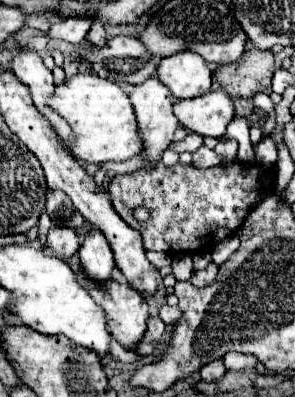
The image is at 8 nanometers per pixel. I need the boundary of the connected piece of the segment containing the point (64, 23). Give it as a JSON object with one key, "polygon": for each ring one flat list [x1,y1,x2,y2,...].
{"polygon":[[74,18,58,20,52,26,50,38,58,38,58,40,64,40,70,44,80,44,80,42,84,42,84,36,88,34,90,26,92,26,90,18,86,18,86,20,74,20]]}

